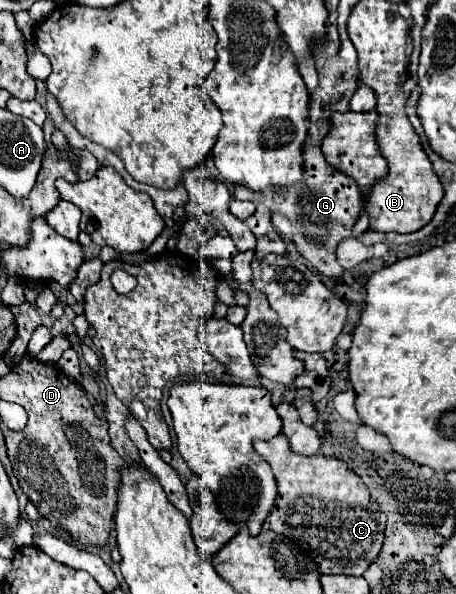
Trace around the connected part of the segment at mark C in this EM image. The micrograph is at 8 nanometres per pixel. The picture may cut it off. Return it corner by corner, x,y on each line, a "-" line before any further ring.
283,433
269,441
255,441
255,451
271,465
279,483
277,505
263,523
263,529
271,529
299,543
319,563
321,573
363,575
379,557
387,523
385,513
373,503
361,477
341,459
295,455
287,439
283,439

